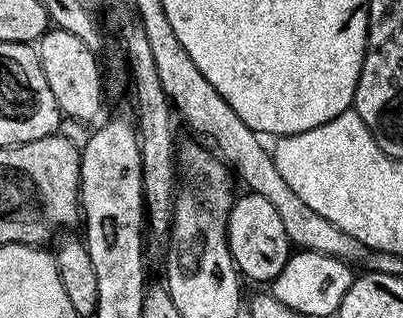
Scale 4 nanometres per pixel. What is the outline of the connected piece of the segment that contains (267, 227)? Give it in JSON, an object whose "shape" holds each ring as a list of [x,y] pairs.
{"shape":[[[249,191],[243,192],[230,206],[230,216],[226,219],[226,241],[230,245],[230,254],[234,256],[234,264],[243,278],[251,277],[254,281],[269,283],[284,271],[292,252],[292,246],[288,239],[288,231],[284,231],[284,222],[280,215],[276,215],[276,207],[264,199],[264,195],[256,195]]]}

